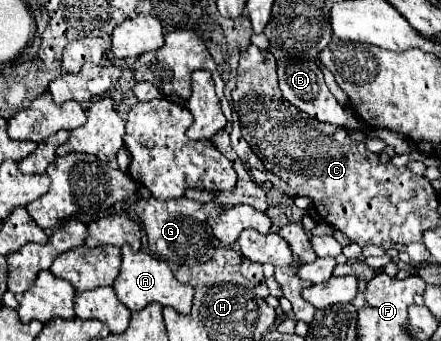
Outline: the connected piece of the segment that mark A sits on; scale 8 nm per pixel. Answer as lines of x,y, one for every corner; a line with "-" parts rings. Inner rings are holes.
126,244
122,246
122,272
120,272
118,280
114,282
114,292
116,292
118,300
132,312
142,310
150,302
158,302
162,306
170,306
170,308
178,310
180,314
188,314
192,308
192,296
194,296
194,290
186,284
180,284
164,260
156,260
142,250
134,252

